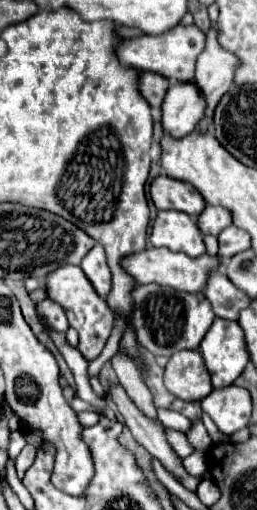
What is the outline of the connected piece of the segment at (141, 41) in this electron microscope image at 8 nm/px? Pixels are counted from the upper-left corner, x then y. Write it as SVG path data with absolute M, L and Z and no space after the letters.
M175 26L157 36L137 36L125 38L117 46L117 58L127 68L147 70L165 76L171 82L191 82L195 74L195 60L205 48L205 34L197 26Z

